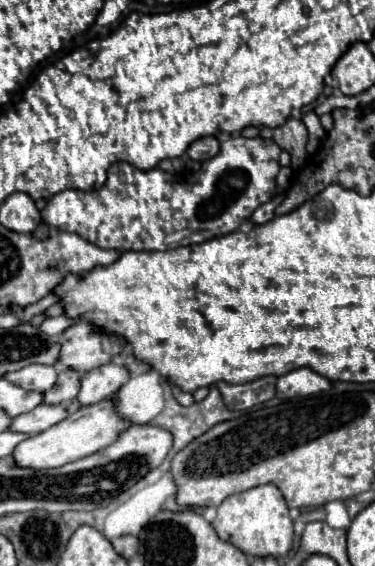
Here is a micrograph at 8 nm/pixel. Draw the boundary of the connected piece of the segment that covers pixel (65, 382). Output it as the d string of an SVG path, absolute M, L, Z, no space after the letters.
M64 368L60 374L58 374L58 380L56 380L56 386L48 392L44 392L44 404L68 404L70 400L76 398L80 390L80 374L72 374L72 370Z

